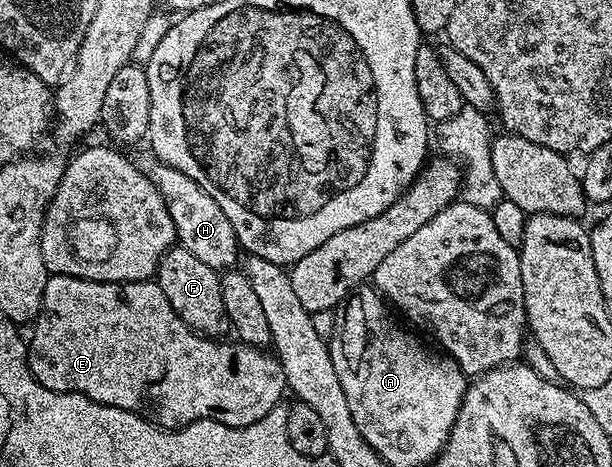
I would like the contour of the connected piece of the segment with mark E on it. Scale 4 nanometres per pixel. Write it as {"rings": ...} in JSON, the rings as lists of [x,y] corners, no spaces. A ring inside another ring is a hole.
{"rings":[[[51,274],[45,284],[39,314],[30,330],[27,363],[45,389],[128,410],[164,430],[177,430],[197,420],[248,426],[280,405],[284,401],[283,394],[288,393],[285,372],[274,353],[246,346],[238,340],[223,342],[227,340],[216,340],[191,330],[189,324],[173,312],[173,304],[165,300],[165,292],[161,292],[155,280],[94,282],[88,278]]]}

